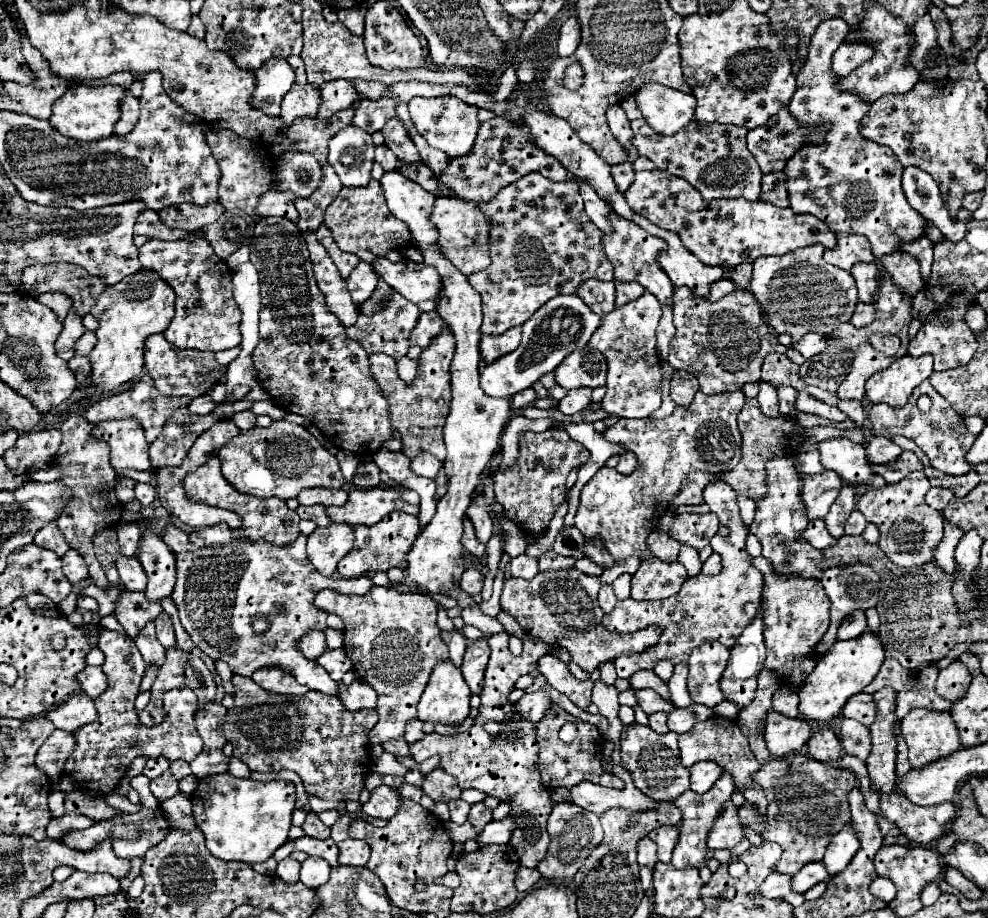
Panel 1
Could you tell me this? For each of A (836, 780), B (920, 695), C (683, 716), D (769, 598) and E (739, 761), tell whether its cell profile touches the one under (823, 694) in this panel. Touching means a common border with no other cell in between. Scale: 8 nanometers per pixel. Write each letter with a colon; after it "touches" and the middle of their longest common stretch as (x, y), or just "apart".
A: apart
B: touches (875, 676)
C: apart
D: touches (810, 673)
E: apart

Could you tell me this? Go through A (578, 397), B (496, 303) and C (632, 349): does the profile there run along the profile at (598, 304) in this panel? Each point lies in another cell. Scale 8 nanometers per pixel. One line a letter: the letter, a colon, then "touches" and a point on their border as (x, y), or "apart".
A: apart
B: touches (592, 279)
C: touches (609, 312)

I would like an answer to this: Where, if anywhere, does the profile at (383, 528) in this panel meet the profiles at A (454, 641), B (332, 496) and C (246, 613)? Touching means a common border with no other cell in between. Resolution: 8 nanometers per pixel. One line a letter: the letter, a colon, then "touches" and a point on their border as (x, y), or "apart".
A: apart
B: apart
C: touches (352, 578)

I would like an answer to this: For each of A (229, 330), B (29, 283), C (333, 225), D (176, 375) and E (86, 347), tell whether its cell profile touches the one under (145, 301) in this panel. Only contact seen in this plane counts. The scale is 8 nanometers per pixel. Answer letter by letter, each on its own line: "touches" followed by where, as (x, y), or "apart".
A: touches (170, 288)
B: touches (97, 298)
C: apart
D: touches (143, 347)
E: touches (94, 345)

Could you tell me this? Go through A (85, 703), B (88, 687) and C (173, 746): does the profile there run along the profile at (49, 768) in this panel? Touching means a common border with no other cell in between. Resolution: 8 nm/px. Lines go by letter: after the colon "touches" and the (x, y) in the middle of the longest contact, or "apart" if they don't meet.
A: touches (64, 730)
B: apart
C: touches (70, 753)

